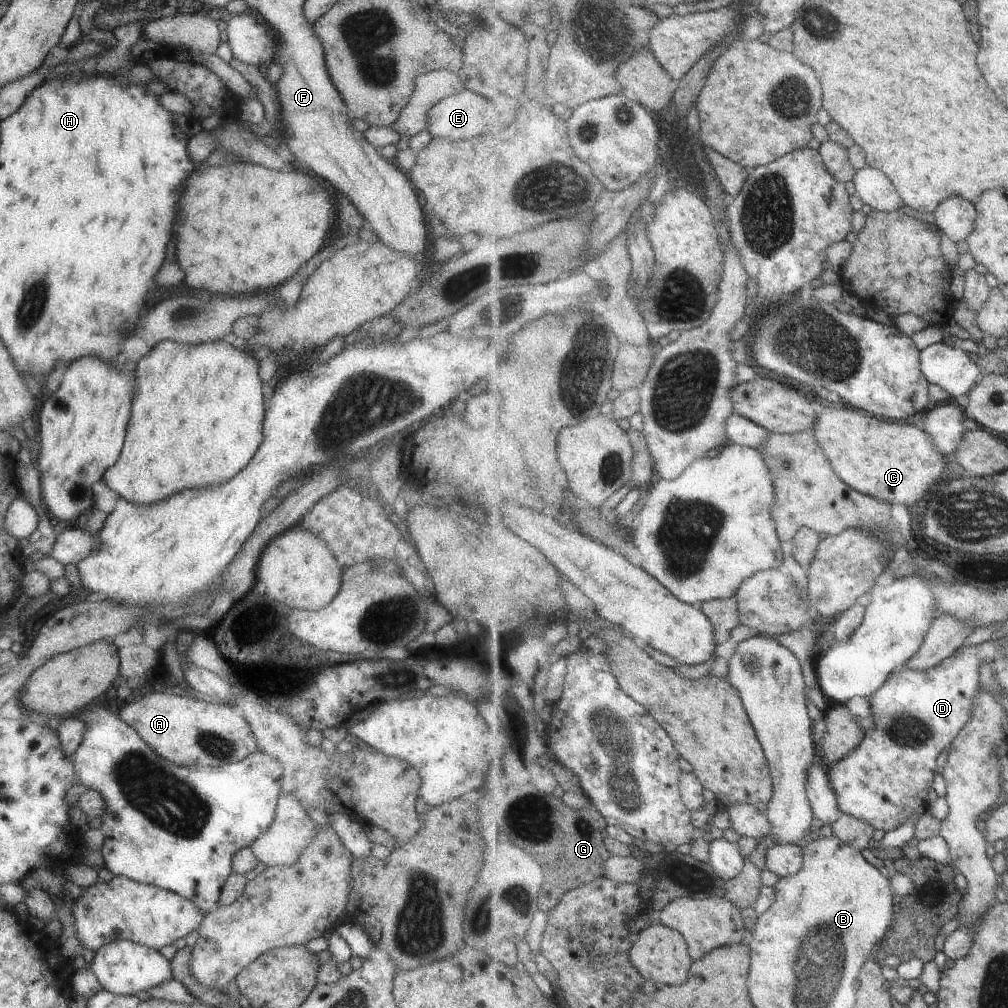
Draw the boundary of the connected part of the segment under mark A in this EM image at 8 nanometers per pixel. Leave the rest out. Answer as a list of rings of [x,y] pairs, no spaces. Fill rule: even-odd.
[[[154,691],[139,701],[128,699],[117,716],[131,724],[155,754],[177,766],[215,767],[222,763],[236,763],[257,750],[248,722],[229,701],[214,702],[195,695],[168,695]]]

